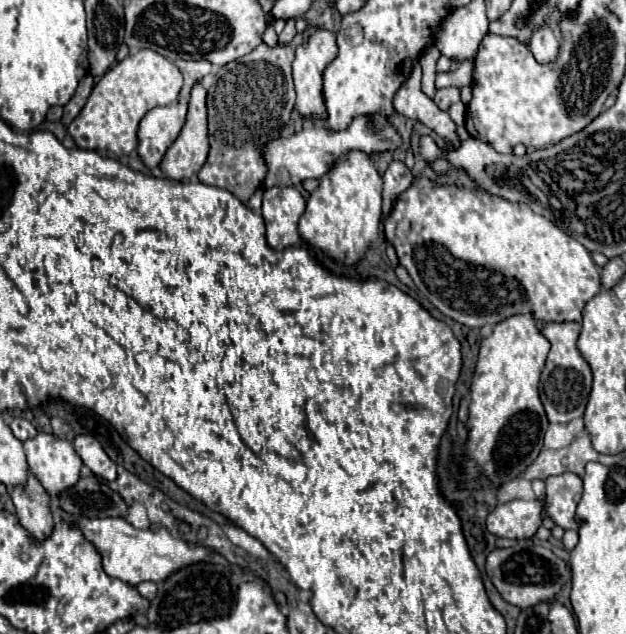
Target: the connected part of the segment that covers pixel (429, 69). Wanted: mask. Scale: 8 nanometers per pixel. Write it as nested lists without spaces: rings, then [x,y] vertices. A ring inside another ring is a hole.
[[[429,47],[423,55],[421,55],[421,67],[423,67],[423,87],[421,91],[427,95],[427,97],[435,97],[435,85],[433,85],[433,79],[435,79],[435,63],[437,59],[441,57],[439,49],[437,47]]]

